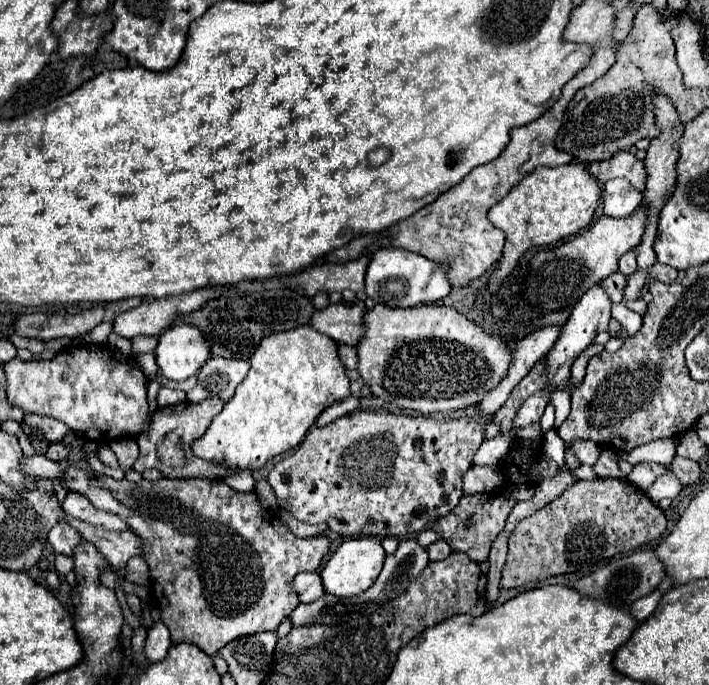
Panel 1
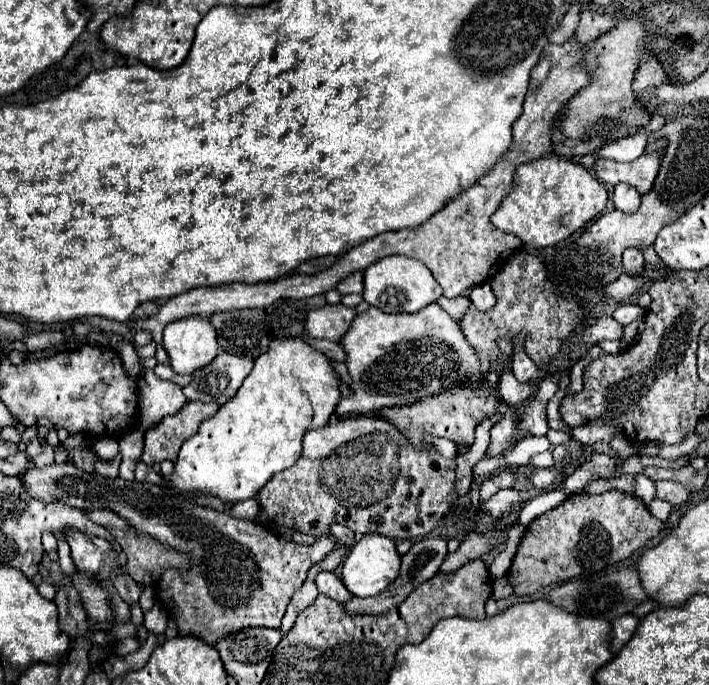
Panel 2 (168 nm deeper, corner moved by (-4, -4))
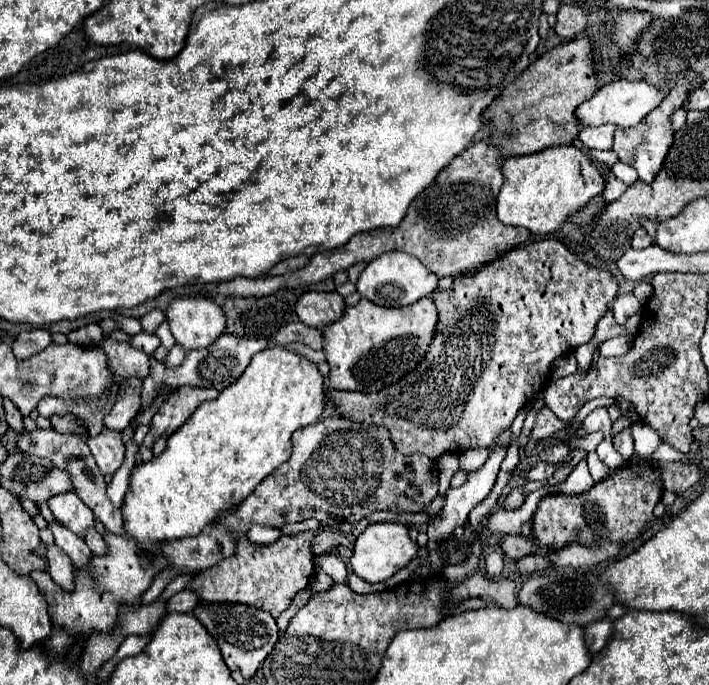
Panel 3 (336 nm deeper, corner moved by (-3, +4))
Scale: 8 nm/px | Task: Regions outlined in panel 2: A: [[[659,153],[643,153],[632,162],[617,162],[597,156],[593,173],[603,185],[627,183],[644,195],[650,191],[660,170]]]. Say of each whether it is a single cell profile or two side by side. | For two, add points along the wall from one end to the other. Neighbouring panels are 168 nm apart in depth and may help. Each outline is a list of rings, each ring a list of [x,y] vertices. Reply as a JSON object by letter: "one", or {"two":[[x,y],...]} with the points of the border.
{"A":"one"}

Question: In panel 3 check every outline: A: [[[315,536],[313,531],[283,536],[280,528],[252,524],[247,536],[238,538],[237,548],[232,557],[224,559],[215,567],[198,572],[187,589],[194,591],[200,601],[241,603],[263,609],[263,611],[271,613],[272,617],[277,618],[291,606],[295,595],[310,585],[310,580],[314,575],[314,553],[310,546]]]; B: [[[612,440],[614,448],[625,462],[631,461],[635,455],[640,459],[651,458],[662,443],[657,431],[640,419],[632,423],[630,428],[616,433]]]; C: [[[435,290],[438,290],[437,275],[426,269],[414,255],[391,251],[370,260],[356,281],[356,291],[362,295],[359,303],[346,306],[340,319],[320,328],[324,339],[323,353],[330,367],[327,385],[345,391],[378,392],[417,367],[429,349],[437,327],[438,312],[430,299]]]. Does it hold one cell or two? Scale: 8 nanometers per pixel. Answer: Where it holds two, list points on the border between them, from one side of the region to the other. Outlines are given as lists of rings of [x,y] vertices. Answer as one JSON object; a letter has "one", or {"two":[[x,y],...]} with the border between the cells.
{"A":{"two":[[245,536],[256,545],[271,544],[282,536]]},"B":{"two":[[630,427],[633,439],[633,452],[635,454]]},"C":{"two":[[362,297],[365,296],[376,304],[392,307],[411,304],[423,296],[429,297]]}}

